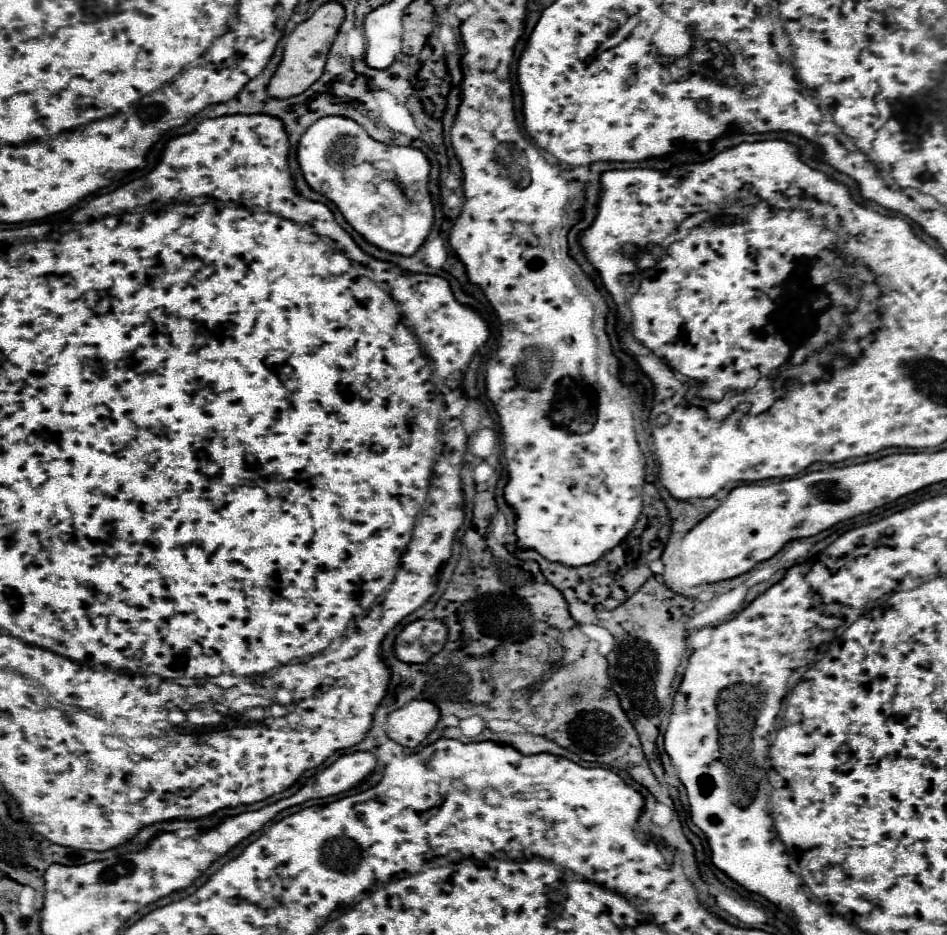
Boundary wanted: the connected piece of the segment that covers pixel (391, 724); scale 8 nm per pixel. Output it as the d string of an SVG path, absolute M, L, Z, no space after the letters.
M414 699L388 715L388 737L404 747L418 747L440 719L440 711L426 699Z

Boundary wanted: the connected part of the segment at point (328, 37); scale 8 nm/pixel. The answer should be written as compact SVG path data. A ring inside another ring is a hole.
M328 1L324 3L308 21L300 23L288 37L286 37L286 47L284 47L284 55L282 55L282 63L278 67L278 71L274 73L274 77L270 79L268 85L268 95L276 97L276 99L286 99L286 97L294 97L304 93L312 83L316 83L322 73L324 73L324 65L326 65L326 57L328 51L338 35L340 25L344 23L344 7L338 1Z

